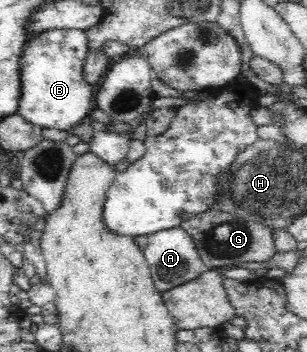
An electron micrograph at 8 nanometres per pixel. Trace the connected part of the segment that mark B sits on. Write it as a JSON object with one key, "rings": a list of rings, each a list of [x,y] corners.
{"rings":[[[56,29],[34,34],[21,57],[22,96],[17,114],[44,129],[70,132],[95,107],[96,87],[84,80],[84,59],[90,53],[88,34],[81,30]]]}

